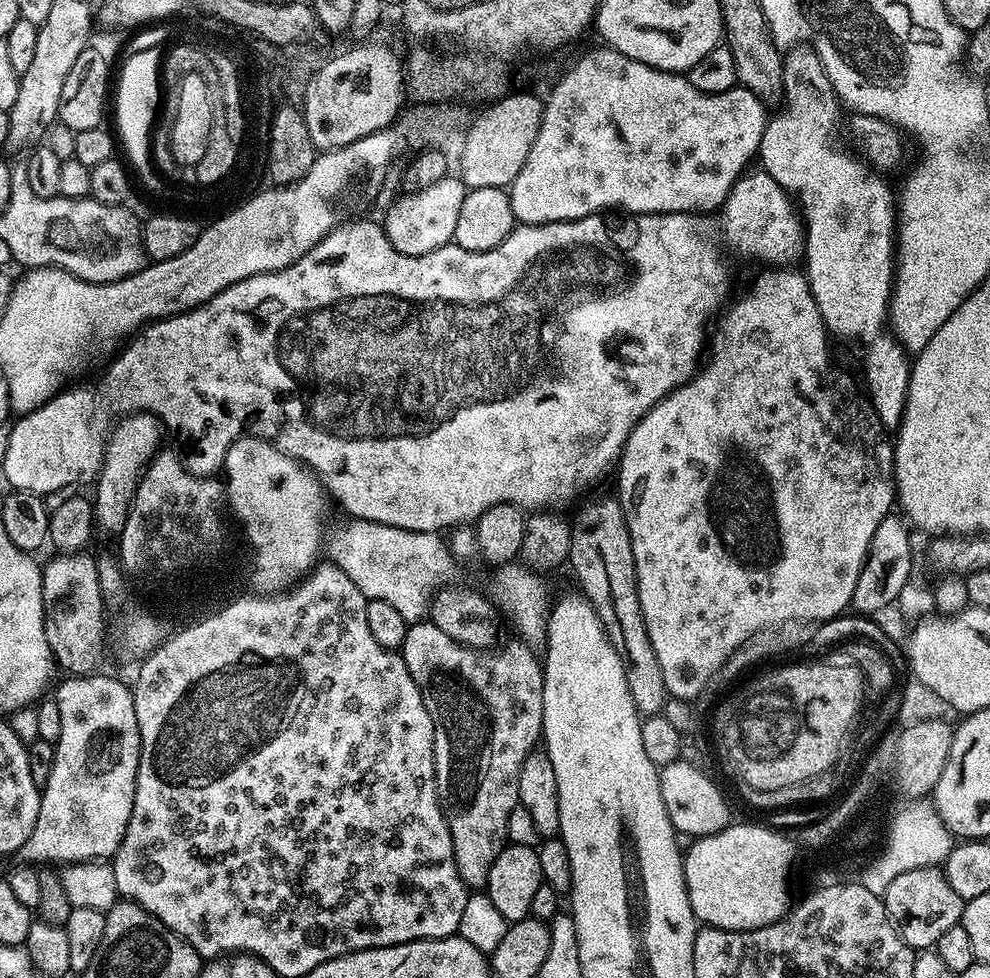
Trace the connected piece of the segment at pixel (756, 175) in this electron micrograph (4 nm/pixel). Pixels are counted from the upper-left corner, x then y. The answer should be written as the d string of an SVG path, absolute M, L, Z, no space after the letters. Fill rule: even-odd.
M763 170L749 171L736 181L732 192L724 199L724 207L719 209L720 236L740 256L748 260L761 260L764 266L792 266L797 259L801 259L804 251L805 225L802 223L801 213L794 203L793 197L774 178L770 178Z

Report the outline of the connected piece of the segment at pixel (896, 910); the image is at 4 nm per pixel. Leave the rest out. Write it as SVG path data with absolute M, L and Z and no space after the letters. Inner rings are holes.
M940 866L906 870L906 874L898 874L898 878L886 886L882 899L889 918L900 930L900 937L913 950L935 949L938 938L942 938L950 926L959 924L966 903Z

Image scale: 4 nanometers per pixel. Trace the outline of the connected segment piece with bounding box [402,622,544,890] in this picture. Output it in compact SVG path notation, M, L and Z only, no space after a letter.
M416 622L409 627L406 634L406 642L402 649L402 655L406 662L406 670L410 670L410 678L414 678L414 686L418 686L418 690L422 694L422 702L426 706L426 710L430 714L432 725L434 726L436 793L438 794L438 802L444 815L444 821L450 830L450 838L454 846L454 862L460 875L460 881L469 890L484 890L488 887L490 868L494 866L494 860L498 858L500 851L508 844L510 814L520 803L518 782L520 781L522 762L526 762L529 754L541 743L544 730L544 670L537 653L530 651L523 642L515 643L510 645L509 648L501 647L499 649L499 652L501 651L500 656L492 656L496 654L488 650L467 648L458 642L454 642L454 638L442 634L442 630L438 630L438 626L434 626L430 622Z

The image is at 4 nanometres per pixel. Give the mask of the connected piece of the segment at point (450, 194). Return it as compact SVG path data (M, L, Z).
M447 174L440 181L416 193L405 192L395 197L387 205L382 227L390 238L394 250L411 256L430 254L434 250L453 243L454 225L458 223L458 213L462 210L462 198L466 189L464 181Z

